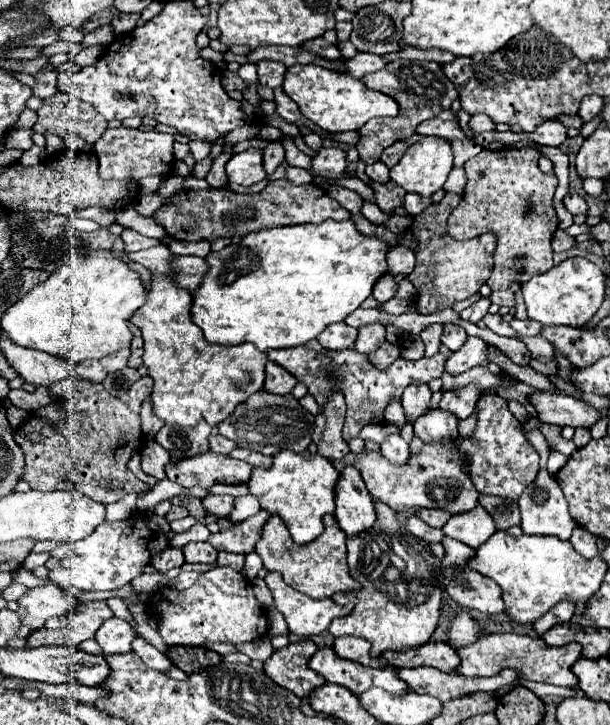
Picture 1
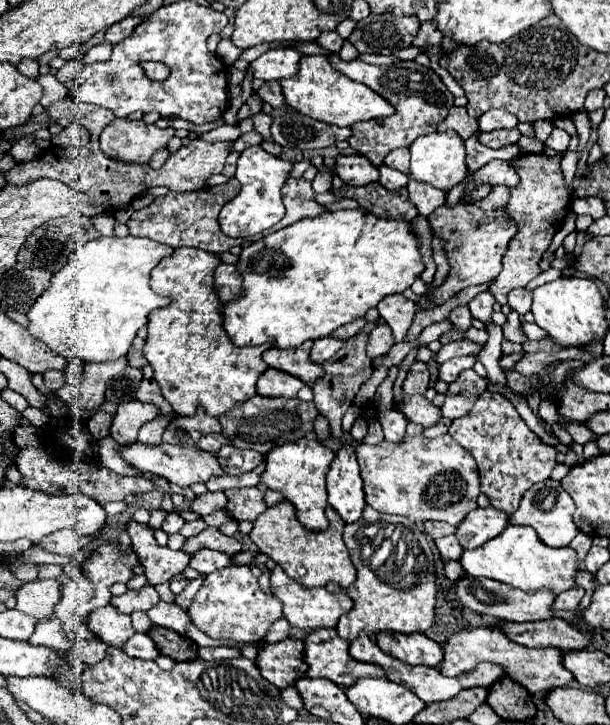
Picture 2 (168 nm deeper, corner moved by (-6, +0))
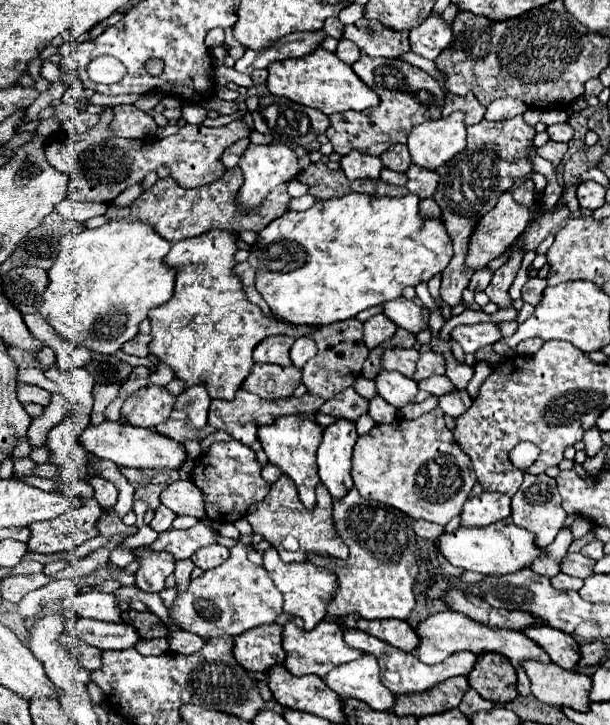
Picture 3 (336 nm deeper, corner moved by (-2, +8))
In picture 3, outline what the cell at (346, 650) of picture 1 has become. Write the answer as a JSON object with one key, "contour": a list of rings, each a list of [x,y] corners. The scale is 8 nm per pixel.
{"contour":[[[346,630],[344,632],[344,640],[348,646],[352,648],[358,648],[362,652],[370,652],[376,656],[378,664],[380,664],[380,674],[384,676],[384,686],[392,692],[392,694],[408,694],[408,692],[424,692],[432,686],[436,686],[438,682],[446,680],[446,678],[452,678],[452,676],[466,676],[472,668],[474,668],[474,662],[476,662],[476,654],[472,652],[454,652],[452,656],[448,656],[448,660],[440,662],[440,664],[434,664],[434,666],[428,666],[428,664],[422,664],[414,654],[408,654],[408,652],[402,652],[394,646],[390,646],[388,642],[382,642],[362,630]]]}

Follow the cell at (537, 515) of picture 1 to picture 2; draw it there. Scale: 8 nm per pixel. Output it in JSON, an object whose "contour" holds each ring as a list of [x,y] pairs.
{"contour":[[[548,478],[544,482],[534,484],[522,498],[520,508],[516,510],[516,514],[510,516],[510,524],[522,524],[522,526],[532,526],[540,540],[544,540],[544,544],[552,546],[552,548],[560,548],[560,546],[568,546],[574,536],[578,534],[578,528],[572,520],[574,514],[574,500],[570,498],[570,494],[560,486],[560,482]]]}

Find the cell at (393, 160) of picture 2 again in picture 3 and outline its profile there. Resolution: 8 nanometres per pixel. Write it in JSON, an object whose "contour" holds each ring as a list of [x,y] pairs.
{"contour":[[[392,144],[392,148],[388,148],[380,158],[382,158],[384,166],[394,172],[406,172],[408,166],[412,164],[410,152],[404,144]]]}

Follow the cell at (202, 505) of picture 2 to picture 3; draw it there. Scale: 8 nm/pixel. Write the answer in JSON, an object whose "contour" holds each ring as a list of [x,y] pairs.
{"contour":[[[190,480],[170,482],[160,494],[160,502],[174,514],[188,514],[200,520],[206,516],[204,494]]]}

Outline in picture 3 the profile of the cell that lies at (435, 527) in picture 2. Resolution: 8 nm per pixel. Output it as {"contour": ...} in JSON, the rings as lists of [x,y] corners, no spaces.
{"contour":[[[412,520],[412,528],[416,532],[418,538],[424,538],[424,540],[436,540],[436,536],[440,536],[444,532],[444,528],[440,524],[432,524],[432,522],[426,522],[426,520]]]}

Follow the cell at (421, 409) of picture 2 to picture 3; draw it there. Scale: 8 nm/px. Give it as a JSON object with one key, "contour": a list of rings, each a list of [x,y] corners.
{"contour":[[[380,370],[374,378],[374,384],[376,384],[378,394],[396,408],[410,404],[412,398],[418,394],[418,384],[400,372]]]}

